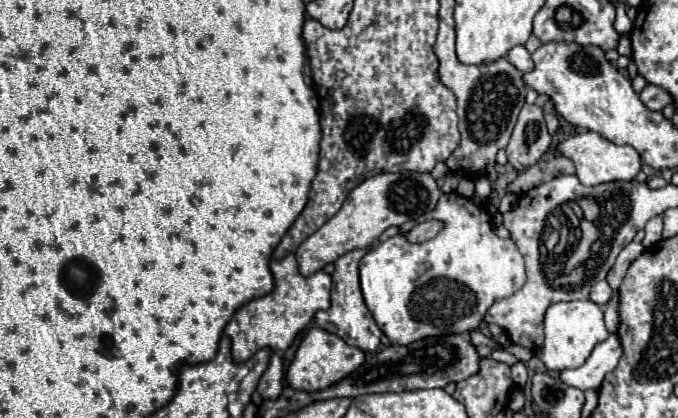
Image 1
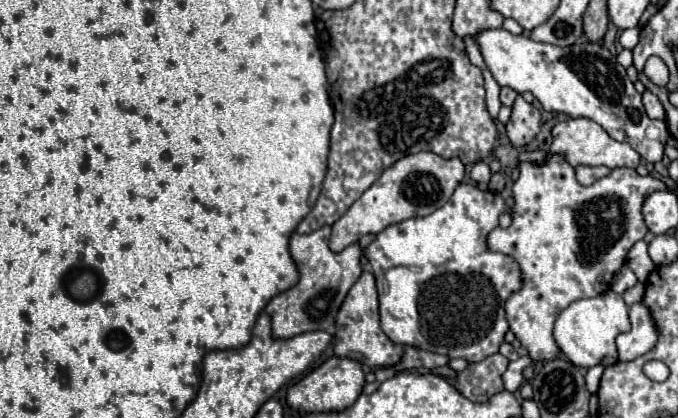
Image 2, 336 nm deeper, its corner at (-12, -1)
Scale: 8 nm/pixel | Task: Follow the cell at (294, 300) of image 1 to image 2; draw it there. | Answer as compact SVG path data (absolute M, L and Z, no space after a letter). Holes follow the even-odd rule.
M324 225L318 231L312 231L306 235L292 233L290 253L294 263L298 265L300 281L292 289L278 293L264 309L272 317L274 337L290 339L306 331L318 331L318 329L334 331L336 313L340 311L350 287L362 275L362 263L360 263L362 247L358 243L352 243L344 251L334 253L330 251L326 241L330 239L330 231L332 231L330 225Z

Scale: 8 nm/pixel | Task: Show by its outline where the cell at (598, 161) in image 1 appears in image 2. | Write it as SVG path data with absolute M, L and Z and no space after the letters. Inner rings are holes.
M576 117L568 119L562 123L556 123L552 127L552 143L550 143L550 153L562 153L572 167L578 165L606 165L610 169L614 167L638 167L640 155L628 145L612 139L598 123L586 119L586 117Z

